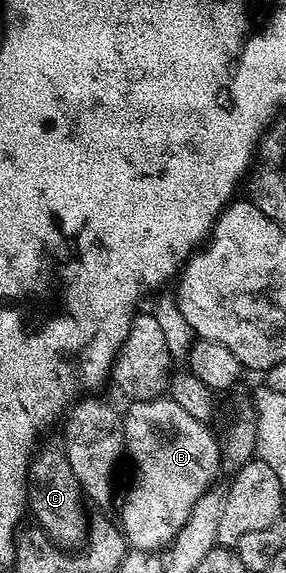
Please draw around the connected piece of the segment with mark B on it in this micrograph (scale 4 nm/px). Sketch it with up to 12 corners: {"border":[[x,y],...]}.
{"border":[[168,396],[123,414],[135,470],[122,529],[166,549],[221,470],[221,444]]}

